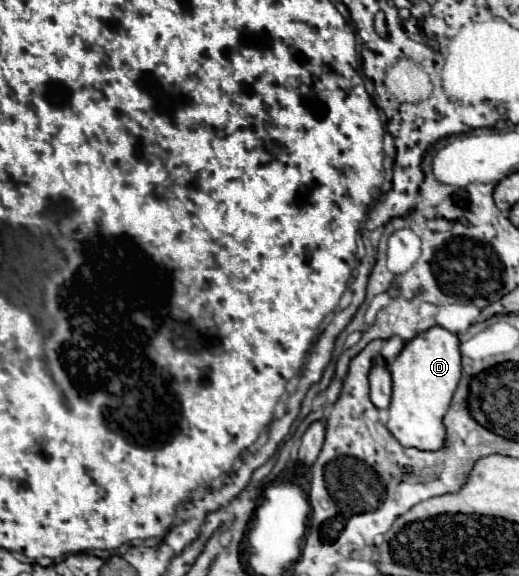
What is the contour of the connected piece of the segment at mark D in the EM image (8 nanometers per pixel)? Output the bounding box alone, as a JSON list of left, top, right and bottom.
[388,327,460,449]

